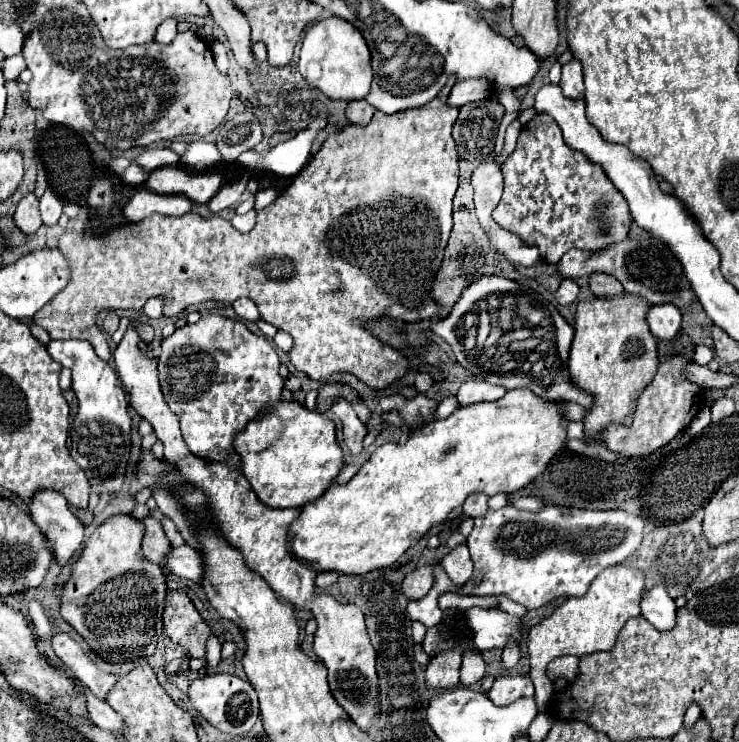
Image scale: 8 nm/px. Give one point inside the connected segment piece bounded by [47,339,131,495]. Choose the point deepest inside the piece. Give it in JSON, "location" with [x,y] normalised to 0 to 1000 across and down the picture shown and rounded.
{"location":[135,582]}

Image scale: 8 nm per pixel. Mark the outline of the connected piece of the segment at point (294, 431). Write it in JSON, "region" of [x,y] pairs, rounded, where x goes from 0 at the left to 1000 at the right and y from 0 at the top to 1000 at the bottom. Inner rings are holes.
{"region":[[[378,540],[337,567],[332,581],[318,589],[318,608],[329,621],[334,648],[361,683],[407,686],[418,675],[432,673],[464,632],[464,608],[453,592],[453,570],[399,540]]]}

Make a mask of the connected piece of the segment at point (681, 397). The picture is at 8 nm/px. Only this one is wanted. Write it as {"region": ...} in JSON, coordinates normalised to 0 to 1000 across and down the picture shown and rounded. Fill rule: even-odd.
{"region":[[[913,478],[892,492],[884,516],[865,532],[862,550],[857,557],[857,567],[851,575],[846,573],[821,573],[808,584],[808,589],[835,613],[843,616],[873,616],[903,600],[916,584],[932,575],[935,565],[946,557],[951,546],[951,524],[924,508],[924,500],[935,489],[932,484]]]}

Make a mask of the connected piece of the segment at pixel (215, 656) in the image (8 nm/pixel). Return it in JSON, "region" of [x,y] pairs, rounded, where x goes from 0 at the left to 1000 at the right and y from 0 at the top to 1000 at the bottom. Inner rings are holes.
{"region":[[[287,854],[279,869],[279,889],[284,900],[292,900],[299,891],[299,868],[295,858]]]}

